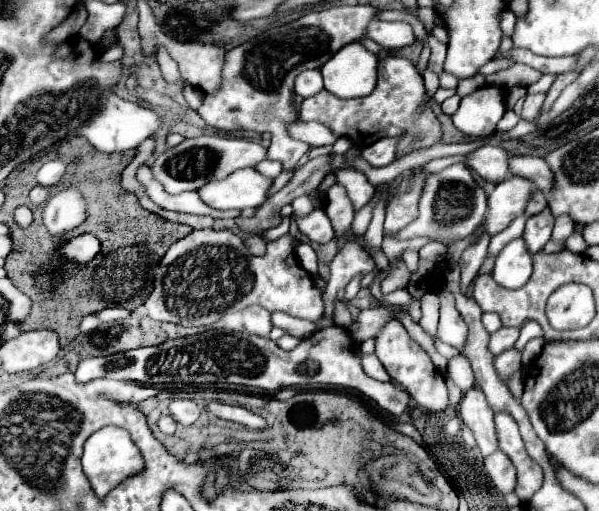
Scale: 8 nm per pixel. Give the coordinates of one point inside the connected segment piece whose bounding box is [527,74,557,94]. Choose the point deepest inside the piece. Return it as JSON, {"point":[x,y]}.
{"point":[544,84]}

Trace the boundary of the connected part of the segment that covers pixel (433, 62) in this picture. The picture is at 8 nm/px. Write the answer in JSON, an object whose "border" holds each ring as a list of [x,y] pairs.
{"border":[[[433,34],[428,35],[427,41],[431,51],[429,66],[437,74],[440,74],[443,71],[443,65],[447,53],[447,45],[440,42],[433,36]]]}

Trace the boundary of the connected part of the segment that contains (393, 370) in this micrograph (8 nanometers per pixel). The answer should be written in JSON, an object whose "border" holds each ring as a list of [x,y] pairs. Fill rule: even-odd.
{"border":[[[391,320],[391,324],[383,326],[383,332],[379,332],[379,336],[375,338],[375,352],[391,380],[395,380],[405,392],[409,392],[409,396],[419,406],[427,408],[429,412],[439,412],[447,408],[447,386],[443,374],[439,374],[439,370],[433,366],[429,354],[413,338],[409,338],[399,320]]]}

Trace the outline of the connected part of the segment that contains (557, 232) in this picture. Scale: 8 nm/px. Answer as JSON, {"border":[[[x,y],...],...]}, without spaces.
{"border":[[[561,216],[561,218],[557,218],[557,222],[555,222],[555,228],[553,228],[553,234],[551,234],[551,240],[553,242],[563,242],[569,234],[573,232],[573,224],[571,224],[571,220],[565,216]]]}

